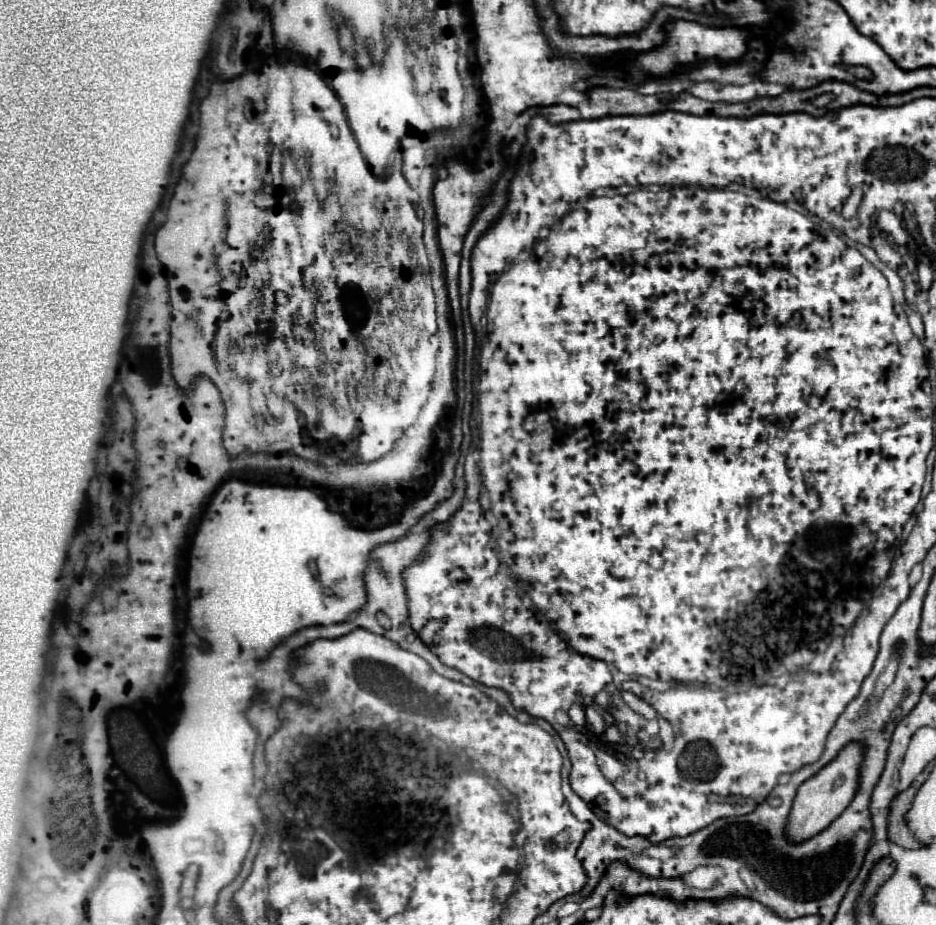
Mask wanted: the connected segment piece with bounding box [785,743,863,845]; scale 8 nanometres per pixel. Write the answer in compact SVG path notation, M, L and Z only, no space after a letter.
M857 743L847 745L829 765L825 765L815 777L807 779L793 801L789 821L785 825L785 837L797 845L797 841L807 841L809 837L815 837L817 833L825 831L833 819L837 819L845 807L851 803L857 785L859 785L859 765L863 761L863 749Z

